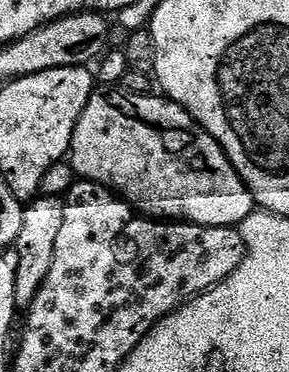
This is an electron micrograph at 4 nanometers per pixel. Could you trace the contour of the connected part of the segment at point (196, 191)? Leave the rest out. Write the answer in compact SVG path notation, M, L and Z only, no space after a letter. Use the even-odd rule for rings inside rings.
M118 93L113 99L102 100L96 115L92 114L86 113L80 118L76 126L76 136L72 139L70 162L73 171L76 172L81 180L102 184L103 187L111 189L125 203L135 208L139 214L151 217L156 221L196 223L199 227L236 227L243 223L244 218L254 210L252 194L250 194L248 187L240 179L238 172L233 169L232 162L225 155L224 150L220 148L218 141L214 141L214 137L210 137L208 130L196 123L194 117L190 117L190 113L186 113L186 109L182 109L177 103L172 102L171 99L161 97L156 93L144 96Z

